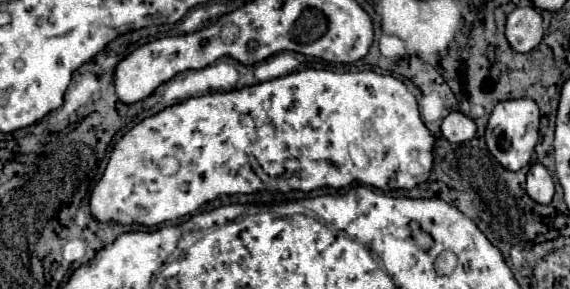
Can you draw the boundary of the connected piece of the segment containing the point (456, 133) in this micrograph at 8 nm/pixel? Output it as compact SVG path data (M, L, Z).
M451 112L449 116L443 118L441 124L441 134L449 140L449 142L465 142L471 140L475 136L475 122L471 118L467 118L461 112Z

